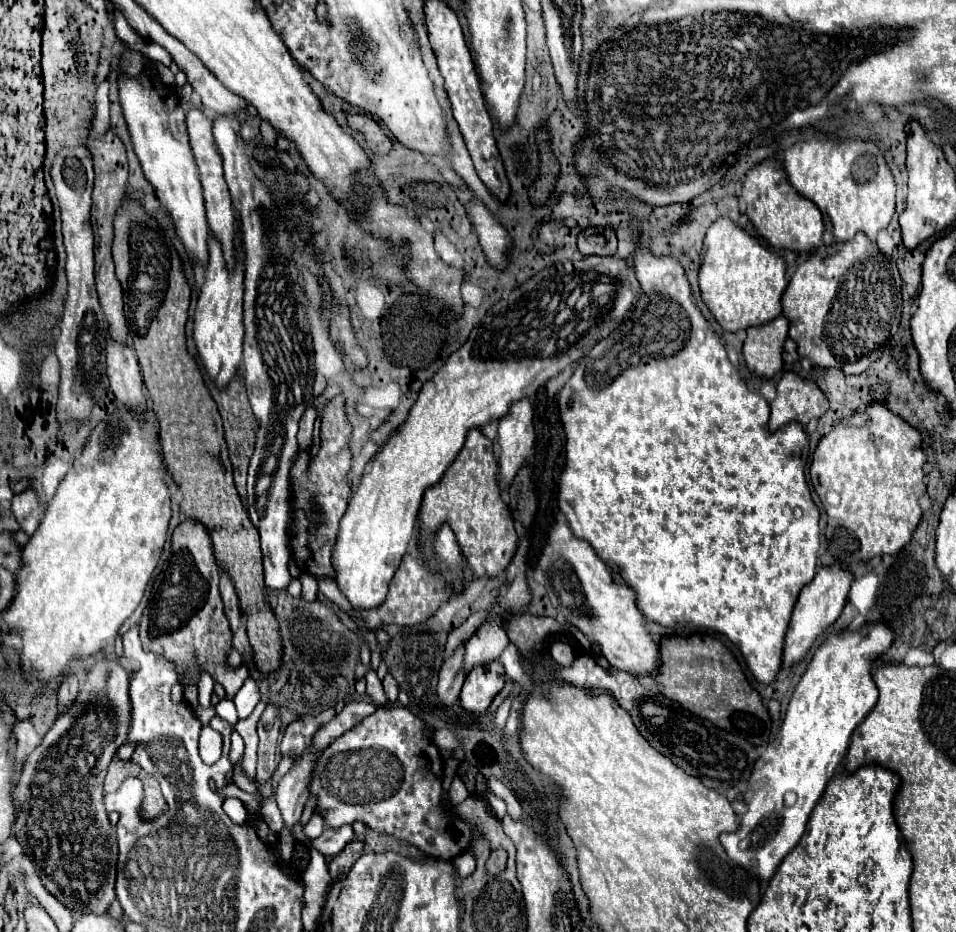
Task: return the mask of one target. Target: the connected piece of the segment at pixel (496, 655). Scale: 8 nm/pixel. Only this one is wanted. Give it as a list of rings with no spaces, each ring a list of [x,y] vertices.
[[[498,617],[484,623],[464,645],[464,675],[468,675],[476,665],[490,665],[492,661],[498,661],[506,645],[508,637],[500,627]]]

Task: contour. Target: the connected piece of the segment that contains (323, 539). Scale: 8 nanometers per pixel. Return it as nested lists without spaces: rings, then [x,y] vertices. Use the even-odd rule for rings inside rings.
[[[336,395],[324,407],[322,417],[322,443],[316,459],[310,463],[308,453],[298,453],[292,465],[292,525],[290,525],[290,547],[298,553],[298,545],[306,545],[312,551],[312,559],[298,559],[294,555],[296,565],[314,575],[314,577],[334,577],[334,569],[330,563],[330,555],[338,535],[338,519],[344,517],[350,497],[348,471],[350,471],[350,451],[348,451],[350,423],[344,415],[344,397]],[[298,509],[306,513],[308,527],[302,527],[302,519],[298,519]],[[316,509],[316,511],[314,511]]]

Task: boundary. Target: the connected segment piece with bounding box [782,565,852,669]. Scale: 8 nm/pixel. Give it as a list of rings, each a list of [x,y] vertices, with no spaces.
[[[838,565],[832,567],[822,567],[812,583],[808,583],[794,607],[788,631],[786,631],[786,641],[784,641],[784,653],[782,653],[782,667],[794,667],[804,661],[806,653],[814,645],[814,641],[840,617],[844,605],[846,605],[846,595],[850,591],[852,575],[848,571],[842,571]]]

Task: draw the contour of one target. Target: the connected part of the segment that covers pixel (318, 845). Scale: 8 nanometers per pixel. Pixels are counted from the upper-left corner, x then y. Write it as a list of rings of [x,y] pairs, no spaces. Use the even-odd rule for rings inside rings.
[[[344,825],[340,829],[324,829],[324,833],[312,841],[312,849],[320,851],[324,857],[338,855],[346,843],[350,843],[354,837],[354,831],[350,825]]]

